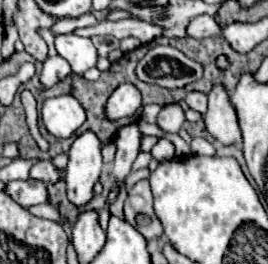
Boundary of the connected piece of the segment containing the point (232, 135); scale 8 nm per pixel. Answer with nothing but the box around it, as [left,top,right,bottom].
[204,83,240,145]

